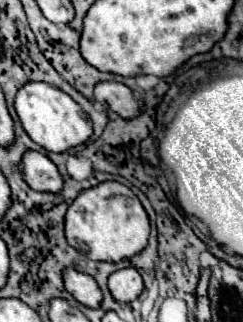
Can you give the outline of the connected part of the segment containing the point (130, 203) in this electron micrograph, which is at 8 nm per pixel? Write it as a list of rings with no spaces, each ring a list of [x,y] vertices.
[[[100,182],[88,190],[82,190],[66,212],[66,240],[76,250],[80,248],[90,260],[120,262],[138,254],[150,234],[150,220],[136,194],[120,182]]]

